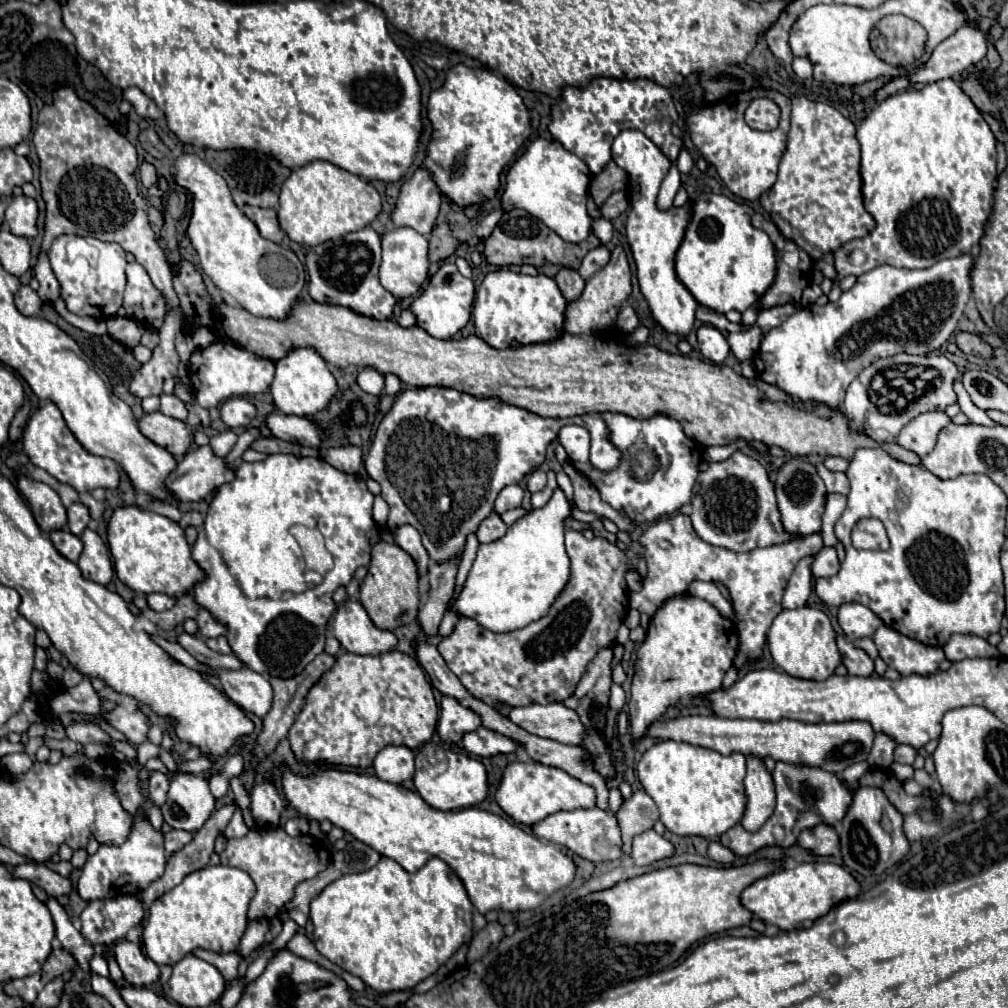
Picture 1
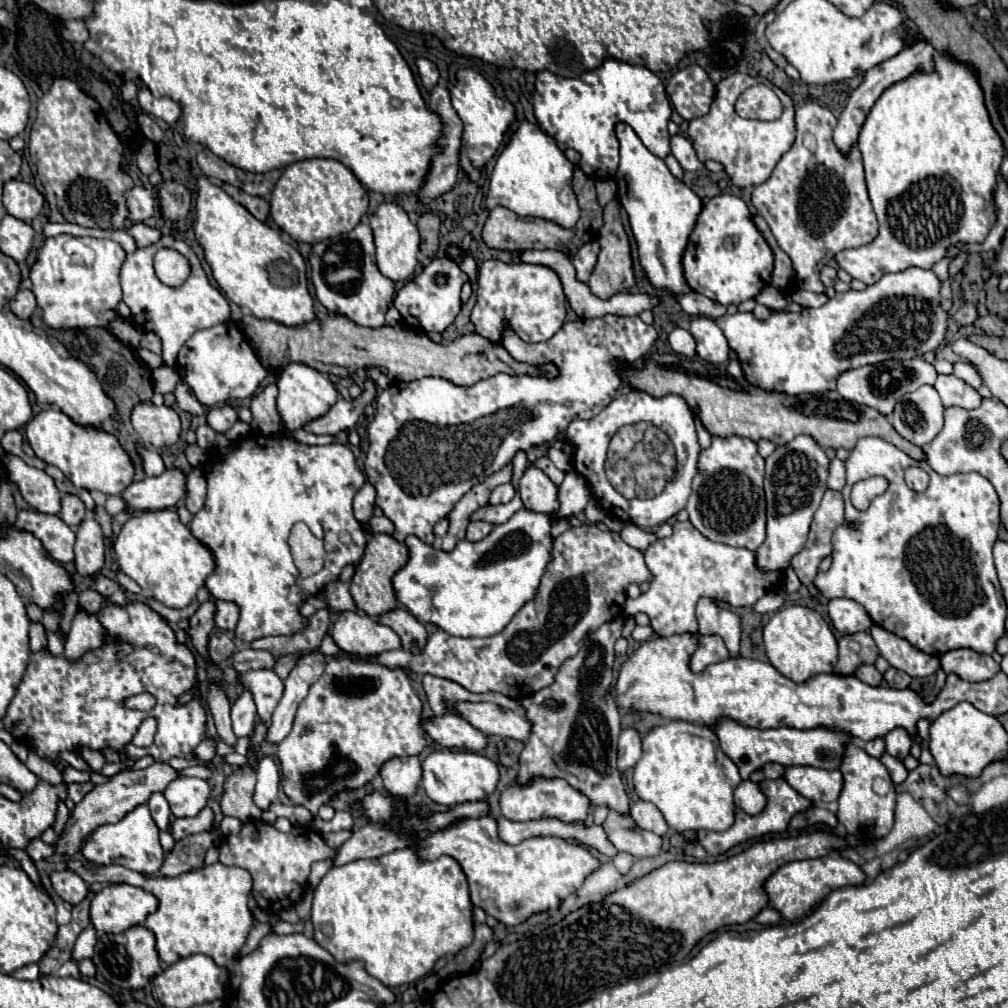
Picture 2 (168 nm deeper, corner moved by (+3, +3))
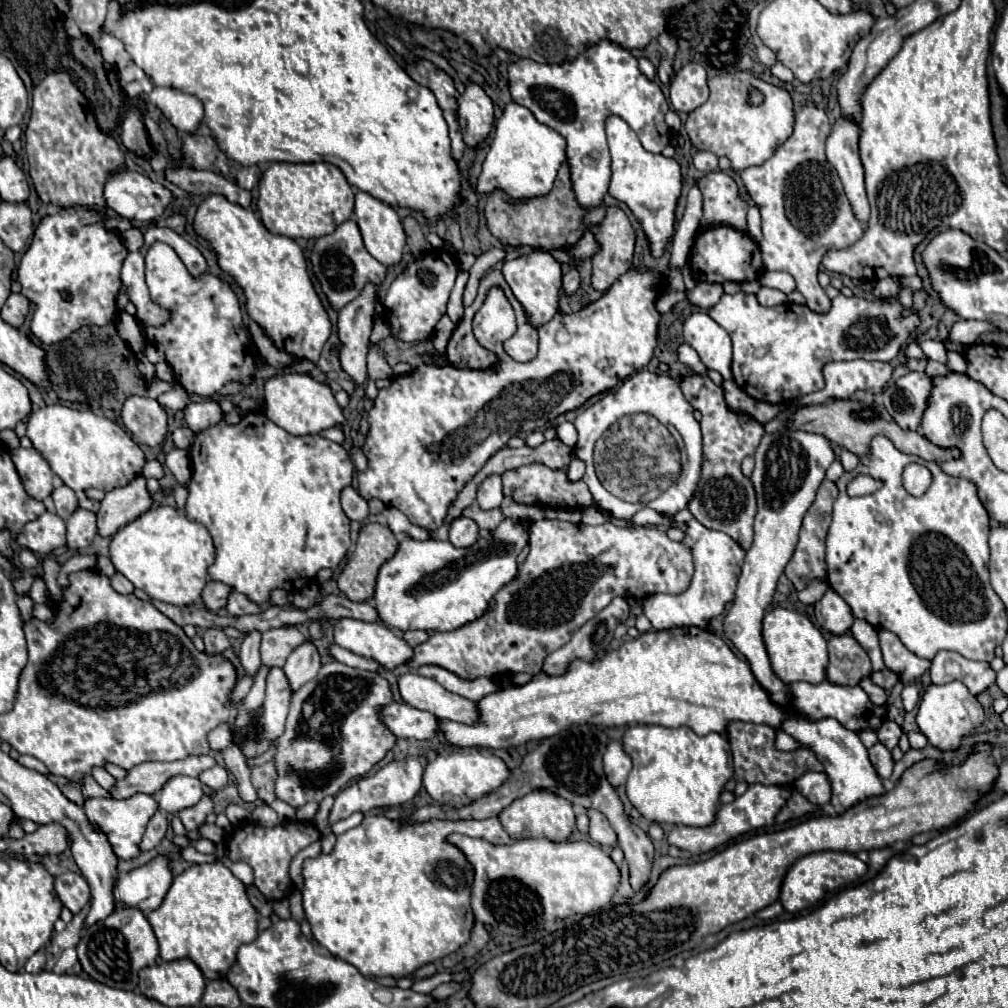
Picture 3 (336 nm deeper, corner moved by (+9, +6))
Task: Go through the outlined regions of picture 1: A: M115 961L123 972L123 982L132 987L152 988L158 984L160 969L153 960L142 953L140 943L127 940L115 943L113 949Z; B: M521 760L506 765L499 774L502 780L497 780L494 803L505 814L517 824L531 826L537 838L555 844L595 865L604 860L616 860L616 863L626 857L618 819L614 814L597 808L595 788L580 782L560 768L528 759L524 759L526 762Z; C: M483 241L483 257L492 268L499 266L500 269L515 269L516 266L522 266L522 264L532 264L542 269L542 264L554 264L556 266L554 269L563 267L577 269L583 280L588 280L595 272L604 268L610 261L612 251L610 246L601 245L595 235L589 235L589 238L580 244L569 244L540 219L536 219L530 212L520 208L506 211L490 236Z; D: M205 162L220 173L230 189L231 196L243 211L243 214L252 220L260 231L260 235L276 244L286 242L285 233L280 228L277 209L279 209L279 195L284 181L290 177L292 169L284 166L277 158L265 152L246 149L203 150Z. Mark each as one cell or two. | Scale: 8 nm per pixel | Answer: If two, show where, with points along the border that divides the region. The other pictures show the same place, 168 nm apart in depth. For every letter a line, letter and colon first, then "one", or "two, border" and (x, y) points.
A: one
B: two, border (596, 807), (555, 811), (532, 827)
C: two, border (600, 245), (594, 247), (581, 260), (578, 269)
D: two, border (242, 210), (247, 204), (258, 207), (271, 207), (276, 210)

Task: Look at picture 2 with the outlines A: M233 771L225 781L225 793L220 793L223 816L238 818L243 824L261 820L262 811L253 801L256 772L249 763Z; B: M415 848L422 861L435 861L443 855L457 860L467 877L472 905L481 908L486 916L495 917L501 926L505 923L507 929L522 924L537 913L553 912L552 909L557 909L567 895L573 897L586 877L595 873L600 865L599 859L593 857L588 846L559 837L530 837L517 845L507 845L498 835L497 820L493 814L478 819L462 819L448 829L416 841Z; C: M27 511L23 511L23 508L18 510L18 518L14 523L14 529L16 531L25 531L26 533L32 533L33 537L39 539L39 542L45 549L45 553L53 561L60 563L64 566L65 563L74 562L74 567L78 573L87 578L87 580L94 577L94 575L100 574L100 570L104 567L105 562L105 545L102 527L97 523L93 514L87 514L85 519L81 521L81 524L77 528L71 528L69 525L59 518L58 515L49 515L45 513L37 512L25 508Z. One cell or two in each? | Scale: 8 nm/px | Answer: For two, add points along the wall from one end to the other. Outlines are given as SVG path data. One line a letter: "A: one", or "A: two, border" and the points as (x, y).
A: one
B: one
C: two, border (75, 529), (73, 545), (74, 561)

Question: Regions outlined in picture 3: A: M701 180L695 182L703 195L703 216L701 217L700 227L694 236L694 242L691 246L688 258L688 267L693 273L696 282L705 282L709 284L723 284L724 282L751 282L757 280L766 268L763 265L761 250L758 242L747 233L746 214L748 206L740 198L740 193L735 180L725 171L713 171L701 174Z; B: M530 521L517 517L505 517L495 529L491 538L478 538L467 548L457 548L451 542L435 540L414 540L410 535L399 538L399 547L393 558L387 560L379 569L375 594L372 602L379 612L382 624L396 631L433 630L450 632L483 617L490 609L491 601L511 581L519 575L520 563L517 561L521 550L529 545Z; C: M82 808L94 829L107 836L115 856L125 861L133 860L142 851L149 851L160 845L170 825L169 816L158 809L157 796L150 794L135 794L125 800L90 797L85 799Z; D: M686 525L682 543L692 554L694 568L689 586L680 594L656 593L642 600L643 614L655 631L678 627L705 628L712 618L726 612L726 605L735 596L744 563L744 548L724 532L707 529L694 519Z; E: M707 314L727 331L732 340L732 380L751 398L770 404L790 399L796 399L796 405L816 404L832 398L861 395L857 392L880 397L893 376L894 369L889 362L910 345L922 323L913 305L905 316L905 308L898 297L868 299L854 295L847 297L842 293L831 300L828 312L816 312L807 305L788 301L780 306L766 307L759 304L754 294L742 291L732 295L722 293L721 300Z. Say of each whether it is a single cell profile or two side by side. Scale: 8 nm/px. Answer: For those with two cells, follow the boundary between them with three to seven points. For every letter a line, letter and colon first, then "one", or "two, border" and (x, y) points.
A: two, border (700, 227), (709, 224), (727, 223), (746, 233)
B: one
C: two, border (158, 809), (146, 822), (139, 844), (142, 850)
D: one
E: two, border (888, 362), (862, 358), (829, 361), (822, 368), (823, 387), (796, 399)

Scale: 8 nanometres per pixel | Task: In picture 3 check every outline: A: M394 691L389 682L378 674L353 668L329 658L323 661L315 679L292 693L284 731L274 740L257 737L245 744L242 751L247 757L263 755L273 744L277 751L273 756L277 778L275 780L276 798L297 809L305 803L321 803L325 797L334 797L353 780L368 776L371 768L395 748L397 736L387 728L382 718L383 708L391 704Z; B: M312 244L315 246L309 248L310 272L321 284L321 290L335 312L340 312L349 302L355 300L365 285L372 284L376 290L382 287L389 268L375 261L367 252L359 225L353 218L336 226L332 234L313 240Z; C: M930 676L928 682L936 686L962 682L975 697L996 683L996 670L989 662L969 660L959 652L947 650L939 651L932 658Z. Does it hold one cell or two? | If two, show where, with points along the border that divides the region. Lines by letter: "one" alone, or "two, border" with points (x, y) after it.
A: one
B: one
C: one

